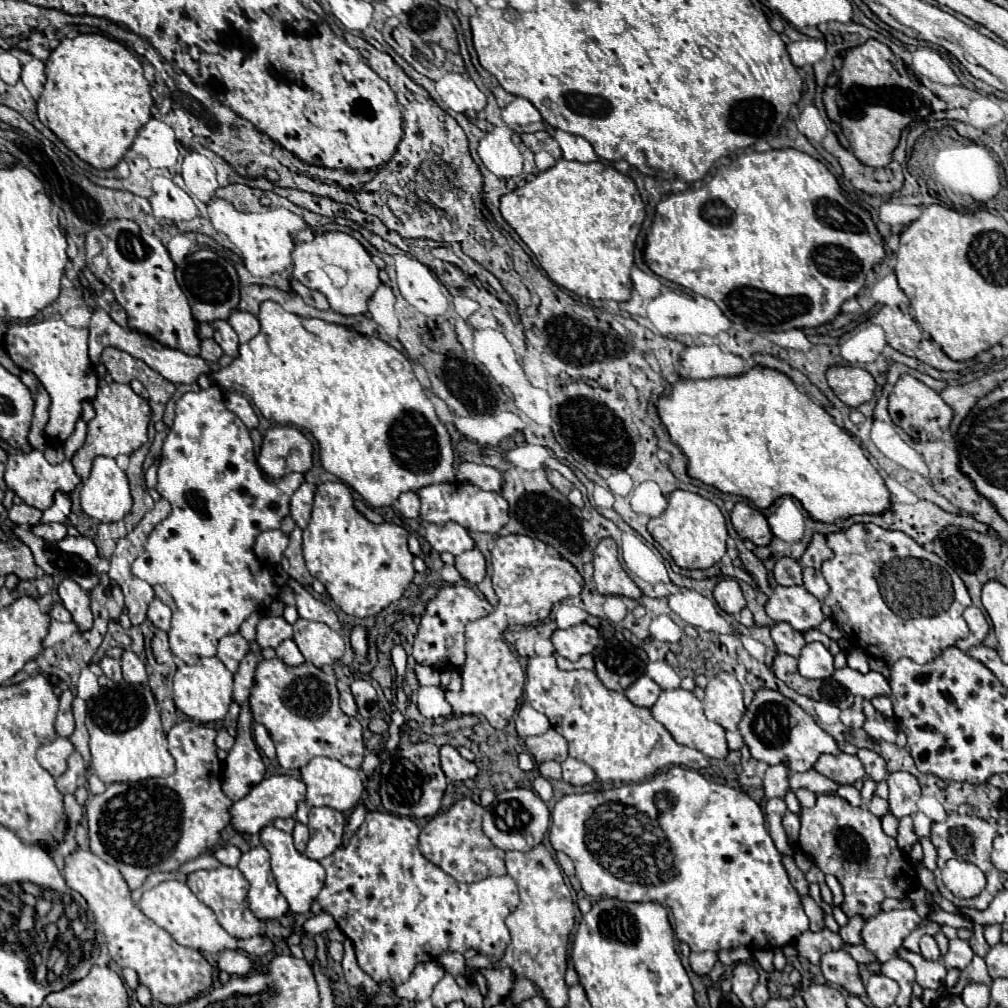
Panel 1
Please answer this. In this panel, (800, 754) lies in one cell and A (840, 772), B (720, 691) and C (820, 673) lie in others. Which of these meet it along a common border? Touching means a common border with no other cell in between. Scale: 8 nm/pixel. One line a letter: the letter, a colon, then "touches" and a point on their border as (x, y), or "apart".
A: touches (825, 753)
B: touches (740, 719)
C: apart

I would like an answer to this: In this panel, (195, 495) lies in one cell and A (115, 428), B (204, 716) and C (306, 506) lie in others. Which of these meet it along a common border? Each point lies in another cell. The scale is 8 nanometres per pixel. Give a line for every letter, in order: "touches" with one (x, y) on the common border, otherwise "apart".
A: apart
B: touches (205, 657)
C: touches (292, 496)

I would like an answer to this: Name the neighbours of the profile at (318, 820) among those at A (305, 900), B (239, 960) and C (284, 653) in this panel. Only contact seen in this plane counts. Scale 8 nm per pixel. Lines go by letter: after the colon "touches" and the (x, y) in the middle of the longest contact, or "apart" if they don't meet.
A: touches (310, 858)
B: apart
C: apart

